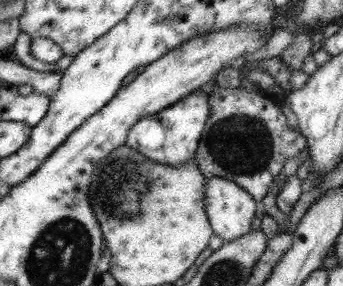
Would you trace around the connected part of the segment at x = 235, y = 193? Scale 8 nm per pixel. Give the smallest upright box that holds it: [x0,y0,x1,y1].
[207,177,257,243]

